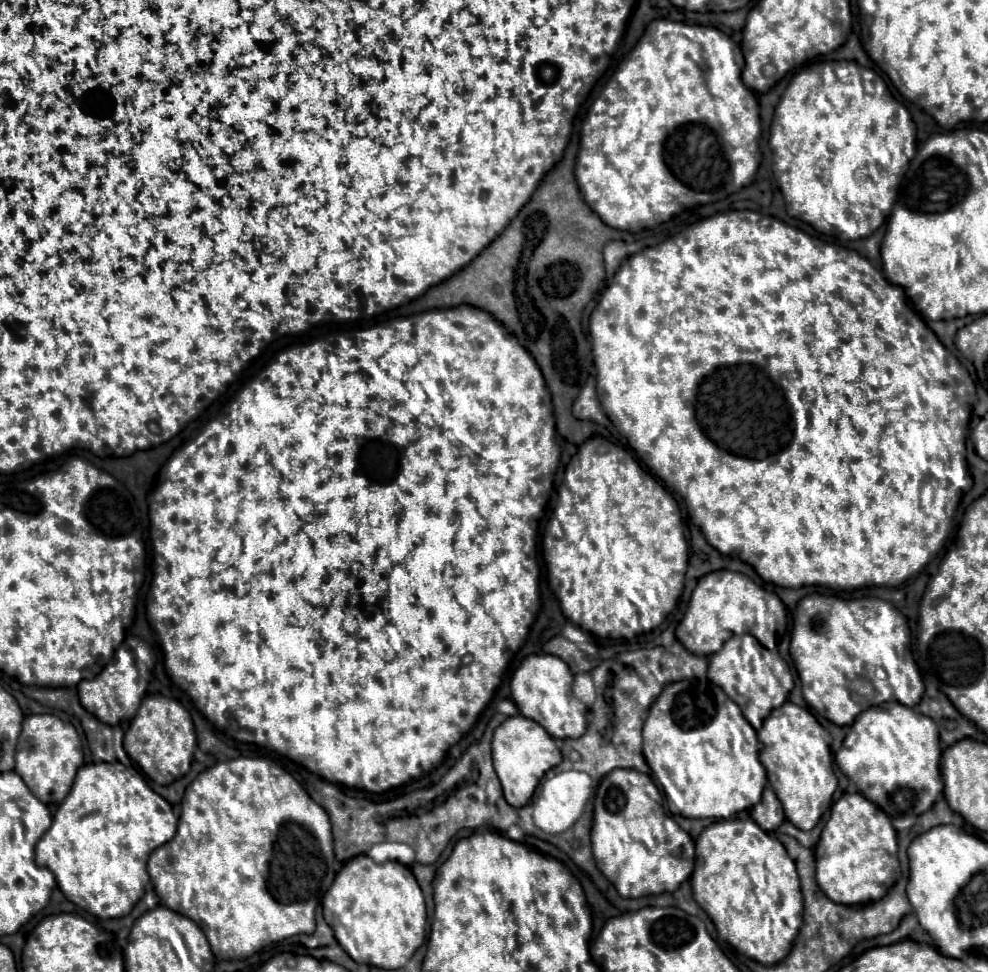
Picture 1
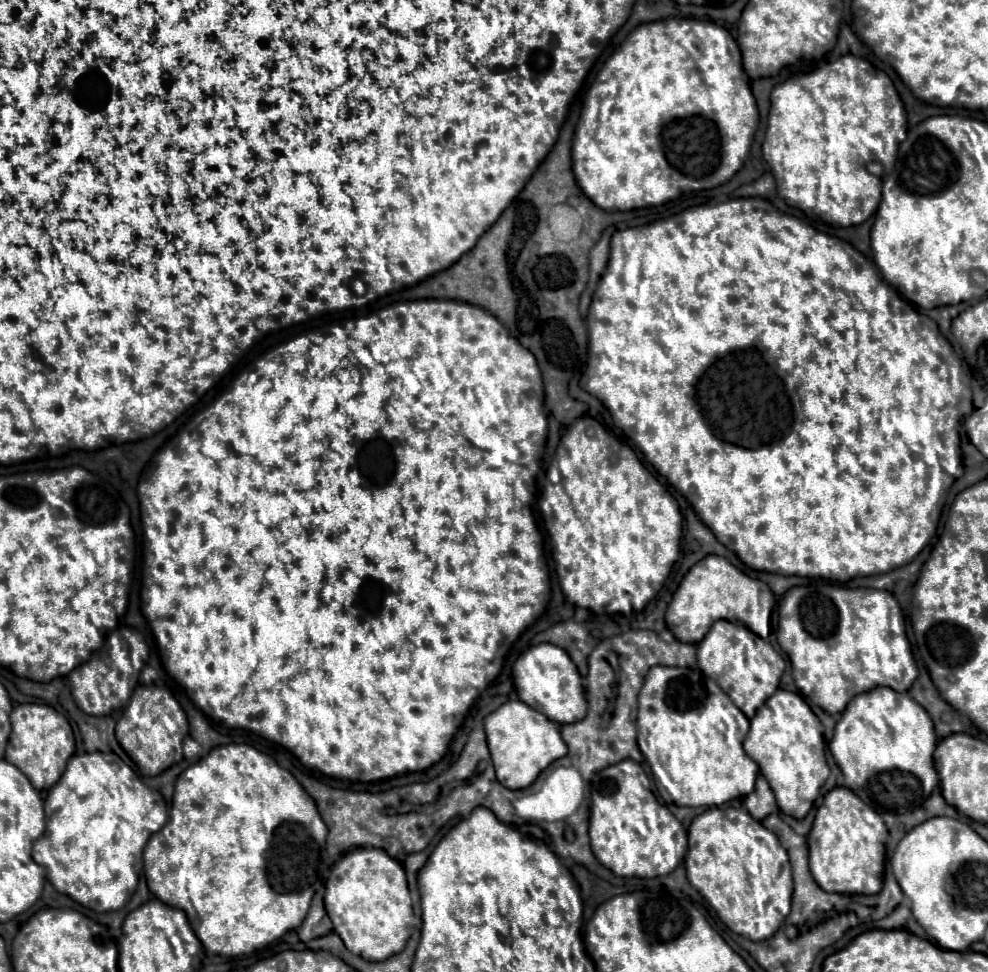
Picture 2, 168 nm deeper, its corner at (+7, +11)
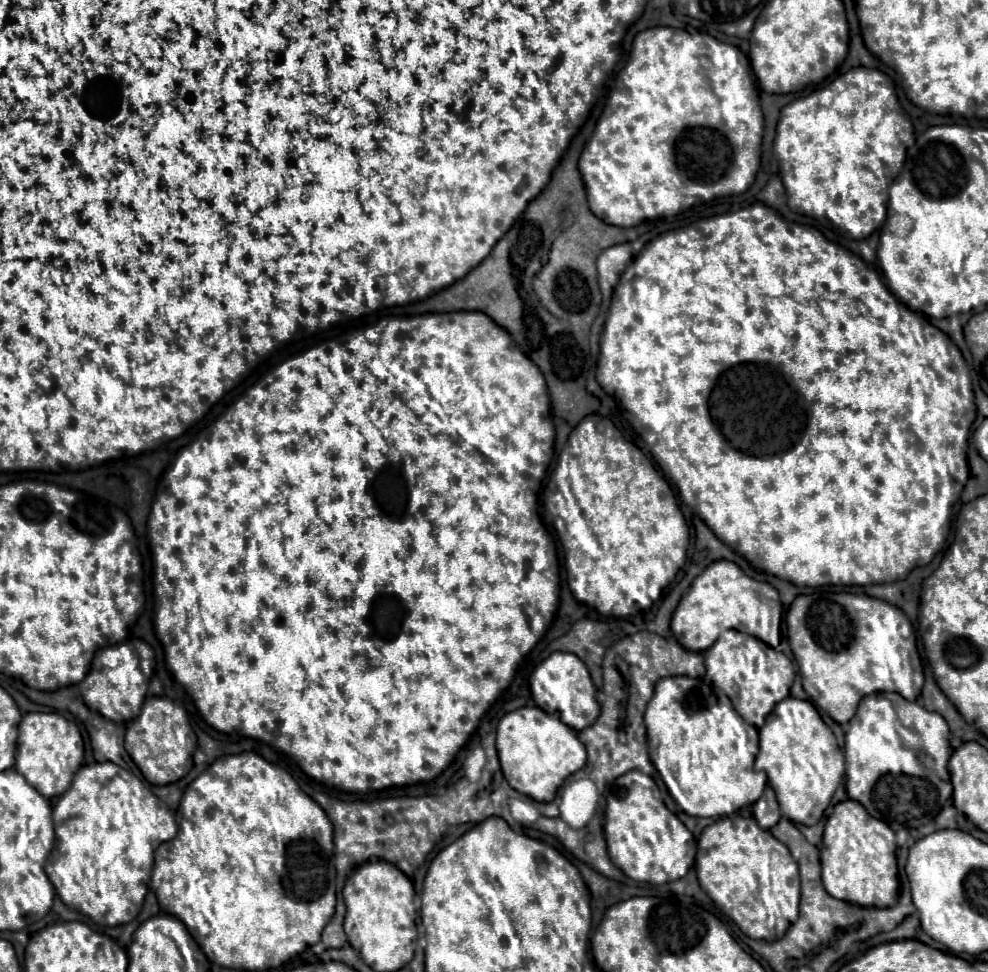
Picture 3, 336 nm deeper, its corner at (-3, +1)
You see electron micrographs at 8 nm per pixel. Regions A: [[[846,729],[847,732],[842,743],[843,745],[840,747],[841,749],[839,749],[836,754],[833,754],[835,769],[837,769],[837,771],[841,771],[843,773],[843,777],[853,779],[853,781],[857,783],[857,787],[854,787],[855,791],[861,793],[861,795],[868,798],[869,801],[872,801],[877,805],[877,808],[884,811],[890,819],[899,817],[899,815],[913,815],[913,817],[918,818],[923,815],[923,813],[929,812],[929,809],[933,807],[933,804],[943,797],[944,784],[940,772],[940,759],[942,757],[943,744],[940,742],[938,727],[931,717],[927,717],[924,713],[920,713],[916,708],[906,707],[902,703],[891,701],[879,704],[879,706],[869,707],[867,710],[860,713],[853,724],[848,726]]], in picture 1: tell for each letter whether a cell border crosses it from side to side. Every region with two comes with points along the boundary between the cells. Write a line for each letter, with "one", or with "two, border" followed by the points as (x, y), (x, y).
A: one

